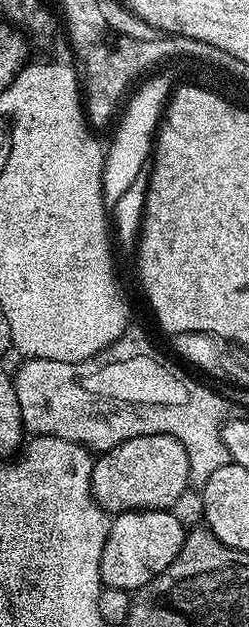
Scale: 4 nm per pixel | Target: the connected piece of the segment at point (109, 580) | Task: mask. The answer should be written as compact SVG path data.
M130 510L111 518L111 527L101 552L99 571L104 586L121 588L128 592L148 586L157 575L165 572L181 552L185 526L171 510Z

